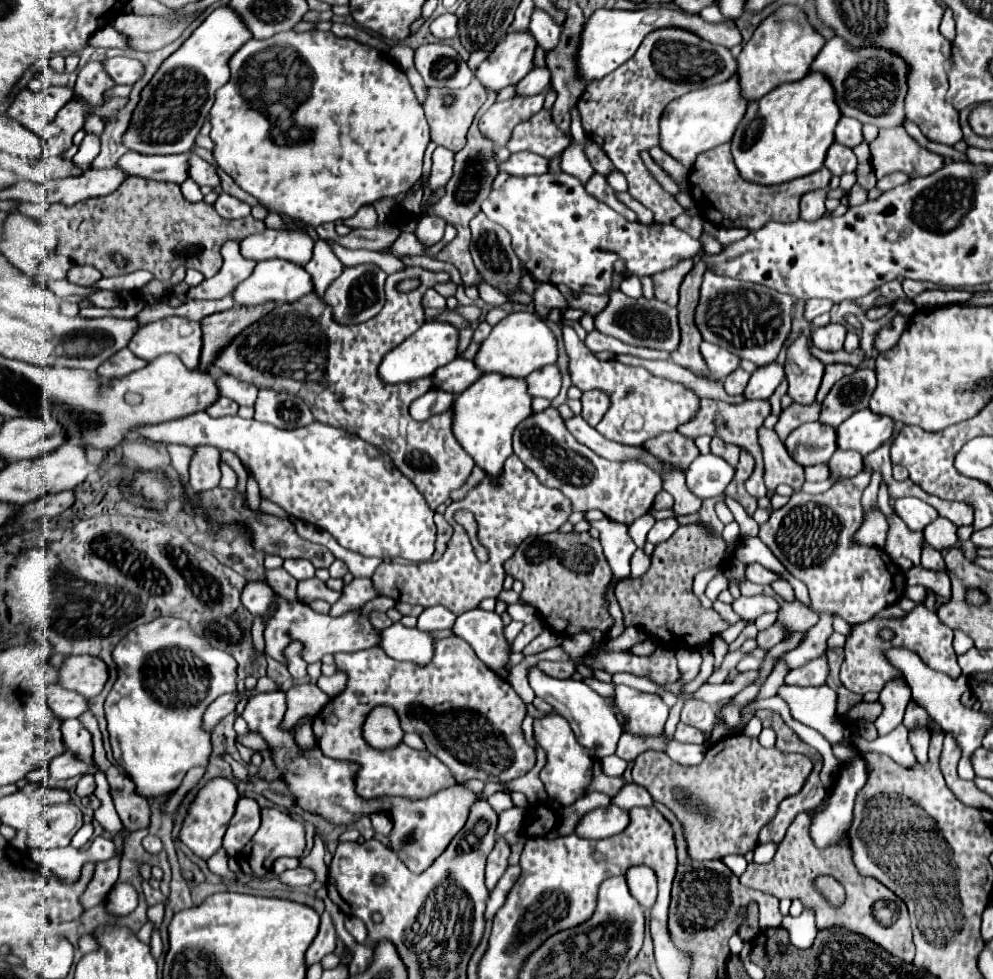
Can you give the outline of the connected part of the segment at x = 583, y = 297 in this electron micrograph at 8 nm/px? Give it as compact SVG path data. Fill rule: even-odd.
M558 284L558 290L564 294L566 302L570 308L580 308L586 310L588 314L596 316L596 312L602 312L602 308L606 308L608 300L610 300L610 292L606 292L606 296L594 296L594 294L578 294L578 298L570 296L572 290L564 288L564 284Z

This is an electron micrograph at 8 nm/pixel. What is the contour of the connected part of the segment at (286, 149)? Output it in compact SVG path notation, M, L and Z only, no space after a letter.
M308 30L308 32L278 32L272 38L266 40L250 40L246 42L232 58L230 58L230 80L218 88L216 102L210 110L210 122L212 132L210 138L214 142L214 158L224 168L226 174L232 176L232 180L248 194L252 194L260 206L264 206L270 212L276 212L280 216L288 216L292 220L298 220L304 224L306 232L314 242L319 237L315 231L316 226L336 220L346 220L358 212L358 208L374 204L376 200L396 196L400 192L410 190L410 186L422 176L422 158L424 150L430 142L430 128L428 120L424 116L424 108L418 102L406 74L402 68L398 68L386 54L364 46L352 38L340 38L332 32L322 30Z

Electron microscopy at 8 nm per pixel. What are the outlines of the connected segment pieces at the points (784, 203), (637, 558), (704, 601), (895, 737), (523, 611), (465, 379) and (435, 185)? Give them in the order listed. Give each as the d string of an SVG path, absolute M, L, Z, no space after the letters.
M722 144L696 158L696 162L688 174L688 186L690 186L690 196L696 204L702 220L708 220L722 228L756 230L756 228L762 228L770 220L776 220L776 222L798 220L800 198L810 190L826 188L831 178L832 174L828 172L828 168L820 168L813 174L790 180L790 182L774 186L774 188L750 184L750 182L742 180L738 174L732 154L730 154L730 144Z
M638 548L630 561L631 578L638 578L646 573L651 564L651 556L648 556L643 549Z
M716 566L705 569L695 576L692 588L702 605L708 605L708 608L712 608L713 602L705 596L705 589L708 582L716 575L723 573L723 571L722 567Z
M902 724L896 730L892 730L890 734L876 738L874 742L868 742L862 736L856 736L852 740L852 744L860 752L880 752L880 754L886 754L896 764L900 764L904 768L912 768L912 766L918 764L918 760L916 760L916 756L912 752L912 746L908 744L908 730Z
M510 604L508 606L508 614L512 616L512 620L520 620L524 624L530 624L530 622L540 620L538 612L534 612L534 608L532 606L526 606L526 604Z
M456 358L450 364L438 368L432 376L434 376L434 388L452 392L452 394L460 394L470 384L474 384L482 376L482 372L474 366L472 360Z
M438 146L432 154L432 172L430 172L430 178L428 178L432 192L438 190L438 188L444 188L448 184L450 174L454 174L452 168L454 168L454 152Z

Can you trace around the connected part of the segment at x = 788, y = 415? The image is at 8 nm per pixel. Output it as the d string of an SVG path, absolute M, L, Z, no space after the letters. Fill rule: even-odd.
M814 402L814 404L810 404L810 406L790 404L786 410L782 410L780 420L778 420L778 424L774 426L774 430L776 430L776 434L778 434L782 440L786 440L786 436L788 436L794 428L798 428L800 424L818 420L818 414L820 414L820 404L818 404L818 402Z

